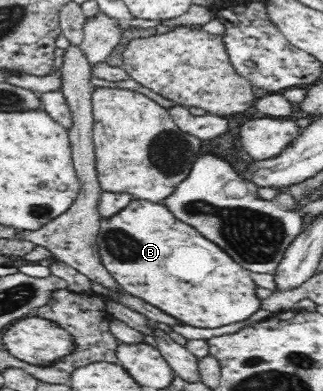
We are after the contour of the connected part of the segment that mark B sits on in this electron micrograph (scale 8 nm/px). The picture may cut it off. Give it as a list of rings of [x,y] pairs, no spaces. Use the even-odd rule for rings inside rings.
[[[133,199],[121,212],[112,217],[101,219],[100,229],[96,238],[98,251],[100,252],[100,262],[104,268],[113,276],[114,282],[118,287],[130,296],[135,296],[145,300],[146,304],[151,304],[155,308],[165,312],[166,315],[173,316],[174,319],[180,320],[180,324],[189,325],[195,328],[215,329],[227,326],[233,323],[246,320],[252,314],[255,314],[261,307],[261,300],[257,297],[257,284],[252,280],[251,272],[242,268],[237,262],[234,262],[225,252],[221,252],[221,248],[209,240],[205,240],[197,230],[193,230],[187,224],[181,224],[179,220],[173,218],[173,213],[165,208],[161,202],[154,203],[147,200]],[[206,286],[213,286],[211,292],[206,292]]]

